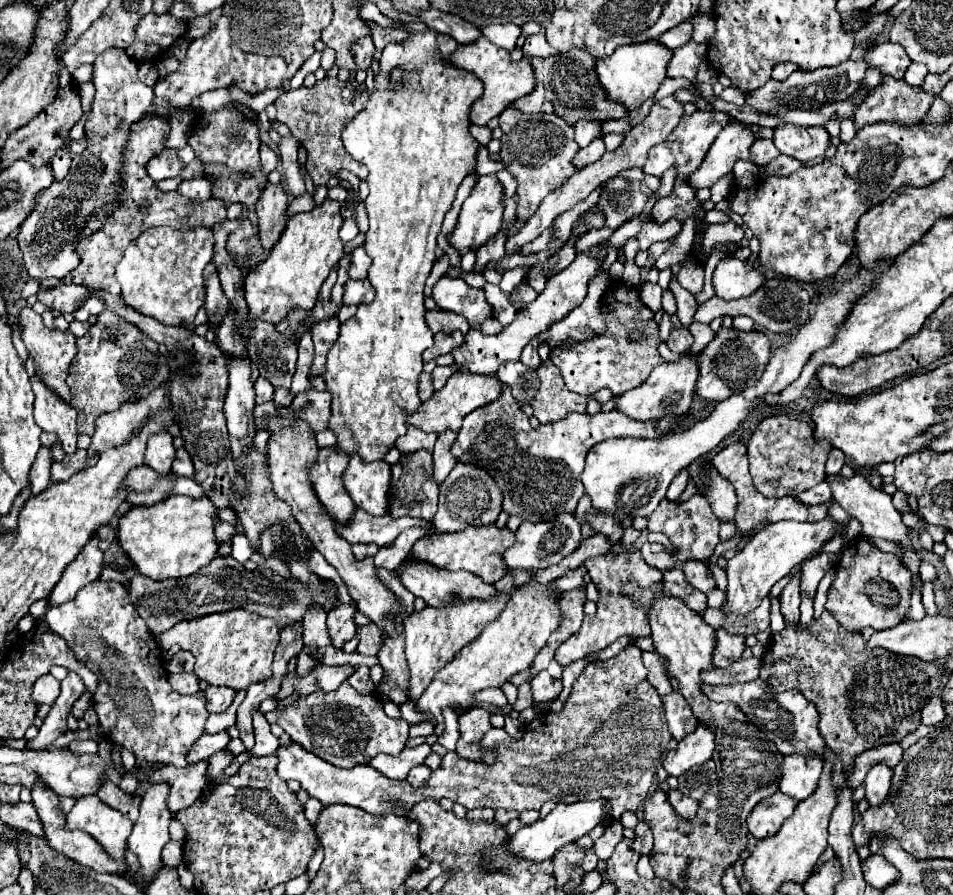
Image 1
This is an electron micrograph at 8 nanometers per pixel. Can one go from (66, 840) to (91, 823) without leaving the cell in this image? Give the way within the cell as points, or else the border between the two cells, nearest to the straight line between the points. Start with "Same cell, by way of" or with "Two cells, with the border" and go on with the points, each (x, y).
Two cells, with the border (66, 813), (66, 829), (86, 832), (86, 835), (91, 835), (101, 845), (102, 851), (105, 851), (106, 855), (110, 856), (110, 859), (124, 862)

